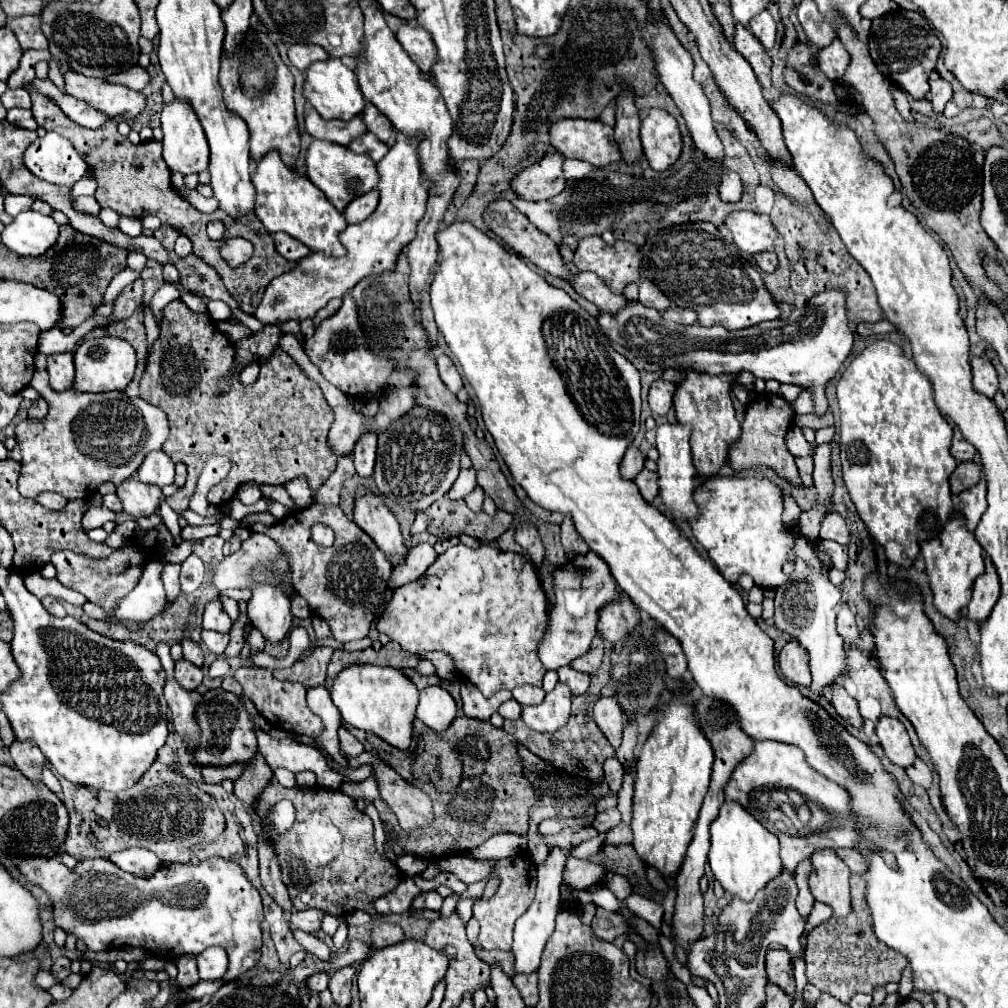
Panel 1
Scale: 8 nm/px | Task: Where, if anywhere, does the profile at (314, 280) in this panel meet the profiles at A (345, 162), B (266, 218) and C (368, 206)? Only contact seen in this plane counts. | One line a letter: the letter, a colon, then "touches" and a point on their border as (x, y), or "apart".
A: touches (378, 175)
B: touches (341, 245)
C: touches (371, 212)

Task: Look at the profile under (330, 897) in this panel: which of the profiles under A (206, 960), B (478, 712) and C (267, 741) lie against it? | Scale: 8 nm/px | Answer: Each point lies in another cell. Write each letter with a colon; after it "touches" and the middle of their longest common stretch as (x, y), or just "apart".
A: apart
B: apart
C: touches (325, 788)

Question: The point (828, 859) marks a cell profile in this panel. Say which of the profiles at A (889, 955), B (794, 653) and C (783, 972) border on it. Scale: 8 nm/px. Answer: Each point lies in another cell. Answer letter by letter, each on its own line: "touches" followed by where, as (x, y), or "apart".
A: touches (850, 899)
B: apart
C: apart

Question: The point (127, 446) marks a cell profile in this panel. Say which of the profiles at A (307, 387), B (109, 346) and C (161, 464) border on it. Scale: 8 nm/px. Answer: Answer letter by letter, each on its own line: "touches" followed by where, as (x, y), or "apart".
A: touches (165, 415)
B: touches (96, 392)
C: touches (146, 457)

